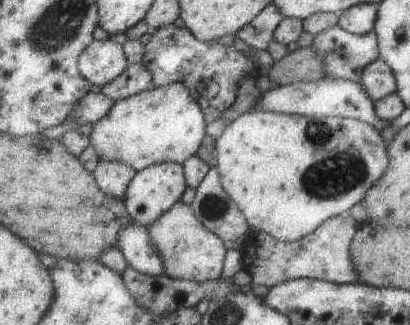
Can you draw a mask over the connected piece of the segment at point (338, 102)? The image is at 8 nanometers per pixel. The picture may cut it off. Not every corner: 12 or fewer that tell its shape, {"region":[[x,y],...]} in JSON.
{"region":[[330,79],[268,89],[254,110],[349,117],[378,131],[359,82]]}

